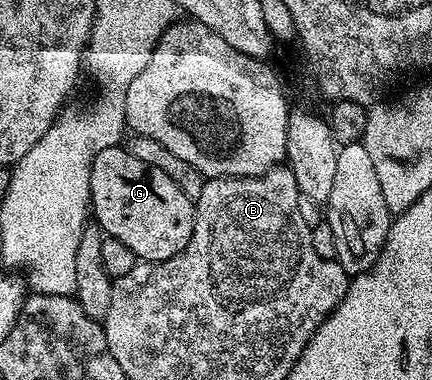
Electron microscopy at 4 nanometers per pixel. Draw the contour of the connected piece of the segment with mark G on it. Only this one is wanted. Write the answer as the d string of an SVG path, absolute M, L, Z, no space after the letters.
M124 146L100 150L100 154L96 154L96 158L92 162L92 170L90 171L90 206L93 219L94 216L98 219L95 220L97 227L101 228L106 236L111 236L120 242L124 242L124 246L128 246L128 250L132 250L139 261L167 260L176 254L180 254L184 250L184 246L188 246L194 229L194 205L195 201L190 200L188 194L184 194L184 190L180 190L180 186L176 186L176 182L172 182L172 178L168 178L168 174L164 174L164 170L156 170L156 166L148 166L148 162L140 162L140 158L132 158L132 154L128 154L128 150Z

